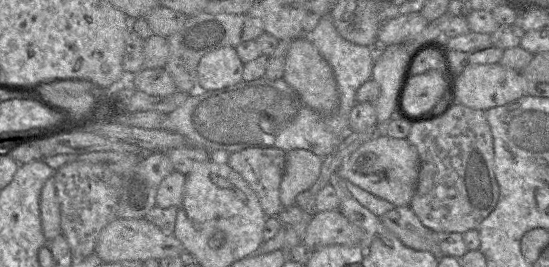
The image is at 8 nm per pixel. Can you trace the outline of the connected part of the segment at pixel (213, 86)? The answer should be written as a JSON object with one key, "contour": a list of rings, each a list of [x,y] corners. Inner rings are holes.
{"contour":[[[225,46],[208,52],[197,66],[198,90],[219,90],[243,81],[243,66],[234,47]]]}

